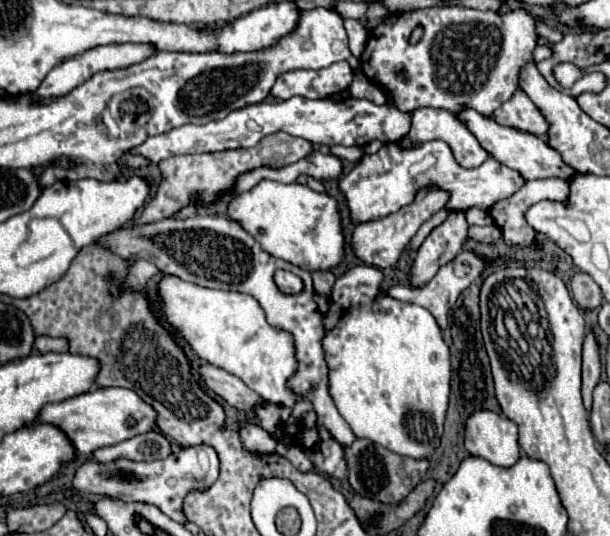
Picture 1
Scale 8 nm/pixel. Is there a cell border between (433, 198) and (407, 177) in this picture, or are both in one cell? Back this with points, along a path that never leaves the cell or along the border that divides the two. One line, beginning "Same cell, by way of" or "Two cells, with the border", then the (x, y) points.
Two cells, with the border (374, 221), (386, 217), (390, 213), (397, 213), (404, 205), (409, 205), (420, 189), (435, 187), (449, 191), (450, 200), (446, 206)

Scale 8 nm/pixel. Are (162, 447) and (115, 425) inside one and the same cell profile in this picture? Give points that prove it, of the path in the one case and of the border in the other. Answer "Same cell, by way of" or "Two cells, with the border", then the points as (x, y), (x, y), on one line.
Two cells, with the border (91, 457), (91, 454), (96, 449), (100, 449), (100, 447), (117, 445), (122, 441), (136, 437), (136, 435), (143, 435), (153, 431)

